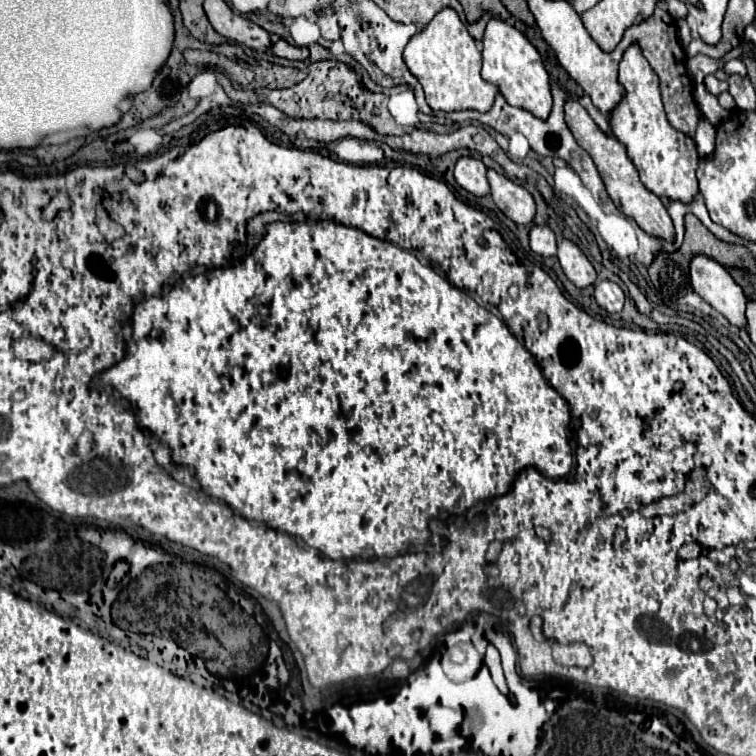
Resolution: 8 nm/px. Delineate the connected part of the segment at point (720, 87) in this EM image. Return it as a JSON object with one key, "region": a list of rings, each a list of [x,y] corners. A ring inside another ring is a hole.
{"region":[[[713,75],[705,77],[705,87],[709,93],[713,95],[721,95],[723,91],[727,91],[727,81],[717,81]]]}

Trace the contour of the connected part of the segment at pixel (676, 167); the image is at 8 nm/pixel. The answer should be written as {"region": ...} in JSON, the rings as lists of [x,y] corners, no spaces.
{"region":[[[631,43],[619,63],[619,83],[625,91],[621,101],[609,113],[609,125],[613,135],[627,147],[627,155],[639,171],[643,185],[657,197],[669,197],[683,203],[693,201],[699,193],[697,187],[697,147],[695,139],[677,131],[665,115],[659,79],[649,67],[649,61],[641,55],[641,47]]]}

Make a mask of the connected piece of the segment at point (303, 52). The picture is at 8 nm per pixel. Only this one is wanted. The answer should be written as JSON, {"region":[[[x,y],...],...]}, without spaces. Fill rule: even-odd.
{"region":[[[285,39],[273,41],[271,53],[279,55],[279,57],[287,57],[287,59],[299,59],[299,61],[303,61],[303,59],[309,57],[309,49],[307,47],[295,47],[295,45],[287,43]]]}

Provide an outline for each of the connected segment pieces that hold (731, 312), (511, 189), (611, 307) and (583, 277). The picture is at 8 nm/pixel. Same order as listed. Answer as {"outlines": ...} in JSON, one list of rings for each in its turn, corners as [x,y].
{"outlines":[[[[695,255],[691,259],[691,287],[713,309],[717,309],[729,323],[745,327],[745,293],[727,273],[727,269],[709,259],[707,255]]],[[[489,169],[487,171],[487,179],[489,179],[489,185],[491,185],[491,195],[493,195],[493,201],[495,205],[515,223],[519,225],[525,225],[525,223],[531,223],[533,217],[535,217],[535,201],[531,197],[531,193],[513,183],[509,177]]],[[[597,281],[595,283],[595,299],[597,299],[599,307],[603,307],[607,313],[621,311],[623,303],[625,303],[625,295],[623,295],[621,287],[613,281]]],[[[563,239],[559,243],[559,251],[557,251],[559,263],[563,267],[563,273],[569,277],[569,281],[573,281],[577,287],[587,287],[591,283],[595,283],[597,273],[593,269],[593,265],[589,263],[589,259],[585,257],[585,253],[569,239]]]]}

